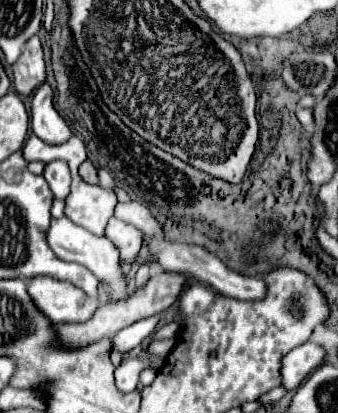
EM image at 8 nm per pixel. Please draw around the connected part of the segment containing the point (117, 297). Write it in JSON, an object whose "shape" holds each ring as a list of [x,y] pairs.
{"shape":[[[61,217],[61,219],[51,221],[51,227],[47,231],[47,243],[55,251],[57,257],[61,257],[63,261],[73,261],[73,263],[85,265],[99,281],[103,281],[107,285],[107,289],[109,289],[109,301],[119,303],[119,301],[129,297],[127,277],[121,271],[119,249],[107,237],[97,237],[97,235],[89,233],[87,229],[75,225],[73,221],[69,221],[67,217]]]}

